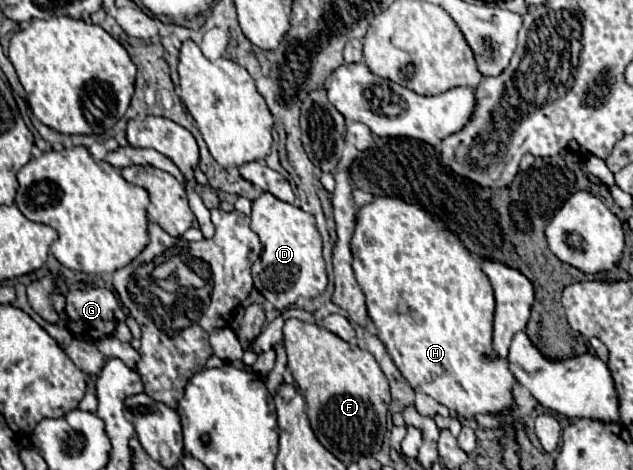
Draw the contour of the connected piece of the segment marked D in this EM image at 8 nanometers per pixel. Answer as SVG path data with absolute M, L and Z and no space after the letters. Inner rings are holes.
M263 192L253 200L251 230L261 238L263 256L253 264L255 288L277 308L285 310L299 296L315 298L327 288L327 272L321 256L321 236L315 218L301 208Z

